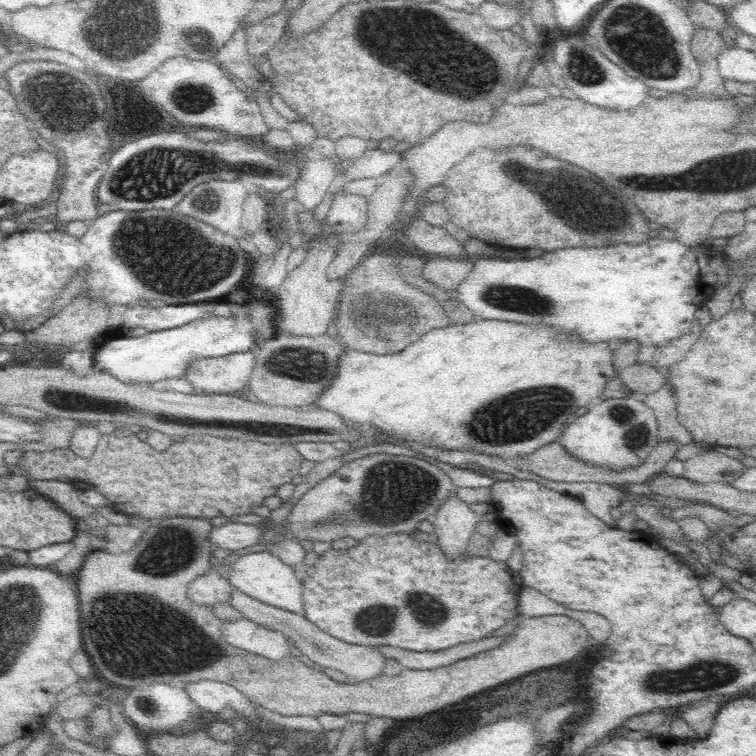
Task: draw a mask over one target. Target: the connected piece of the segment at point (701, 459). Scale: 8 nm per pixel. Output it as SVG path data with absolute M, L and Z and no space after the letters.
M703 451L692 455L683 462L683 478L699 484L716 482L731 484L740 478L749 463L740 461L717 451Z

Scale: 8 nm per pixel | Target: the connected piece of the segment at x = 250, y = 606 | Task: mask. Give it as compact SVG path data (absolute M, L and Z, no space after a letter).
M234 589L231 592L231 597L227 600L234 608L237 608L244 618L266 626L266 628L272 628L272 630L278 630L282 632L284 636L288 636L289 640L292 640L293 646L300 652L300 657L308 659L313 664L323 666L323 668L334 668L340 672L346 673L353 682L360 682L366 680L377 680L383 674L384 664L386 658L380 654L378 649L374 647L367 647L357 644L350 644L340 639L334 638L332 635L323 632L320 628L317 628L315 624L312 624L303 614L296 614L277 606L270 606L240 592L238 589Z

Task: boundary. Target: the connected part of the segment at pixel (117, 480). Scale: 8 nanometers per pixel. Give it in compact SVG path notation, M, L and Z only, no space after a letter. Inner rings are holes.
M127 427L103 430L90 458L82 458L69 448L57 448L50 452L22 452L18 464L28 480L60 480L79 487L98 486L98 492L108 499L108 504L126 516L142 517L152 521L174 516L212 519L214 516L252 514L252 508L261 506L264 498L275 495L278 486L293 483L300 478L298 470L305 459L292 443L266 444L240 442L230 438L212 436L188 436L180 444L172 444L166 452L152 450Z

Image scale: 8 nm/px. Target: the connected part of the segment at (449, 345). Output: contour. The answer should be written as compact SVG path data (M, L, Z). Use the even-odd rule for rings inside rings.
M470 322L466 326L448 326L448 328L436 328L424 334L418 342L412 342L408 348L404 348L398 354L386 354L386 356L376 356L376 354L364 354L356 350L348 350L340 356L338 362L338 374L332 380L330 388L326 388L316 406L330 410L338 417L342 417L348 426L364 426L377 429L376 434L382 438L395 438L398 441L407 440L417 442L432 448L443 448L444 450L468 449L475 453L498 456L504 460L512 460L530 454L538 450L541 446L556 440L556 436L564 428L564 422L568 422L572 416L582 407L588 408L591 404L600 400L604 387L610 380L619 379L620 373L612 367L614 351L611 351L608 344L598 342L598 344L582 344L578 338L562 338L558 340L558 334L554 334L546 326L522 326L522 324L510 324L510 322Z

